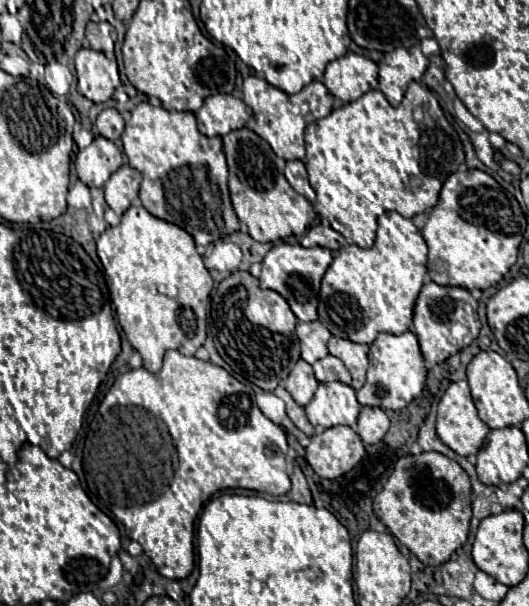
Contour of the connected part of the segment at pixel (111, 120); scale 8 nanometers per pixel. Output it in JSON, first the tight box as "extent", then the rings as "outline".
{"extent":[95,108,123,142],"outline":[[[105,108],[99,116],[97,116],[97,122],[95,122],[97,130],[101,136],[105,136],[107,140],[111,142],[117,142],[123,134],[123,118],[117,110],[113,108]]]}

